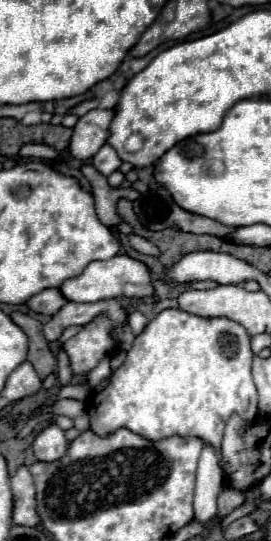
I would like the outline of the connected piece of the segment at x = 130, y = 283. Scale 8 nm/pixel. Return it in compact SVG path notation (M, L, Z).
M118 254L104 262L90 262L80 276L66 280L60 286L60 290L70 302L100 302L100 300L120 298L120 296L146 298L154 294L154 286L150 282L152 282L152 274L144 262L134 260L126 254Z

